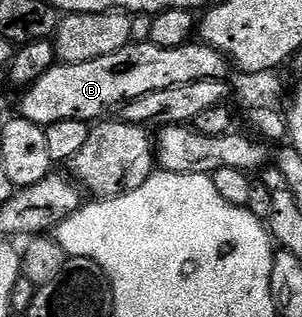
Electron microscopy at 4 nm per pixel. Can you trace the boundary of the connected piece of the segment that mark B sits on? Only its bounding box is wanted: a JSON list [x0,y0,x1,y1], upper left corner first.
[19,42,230,126]

